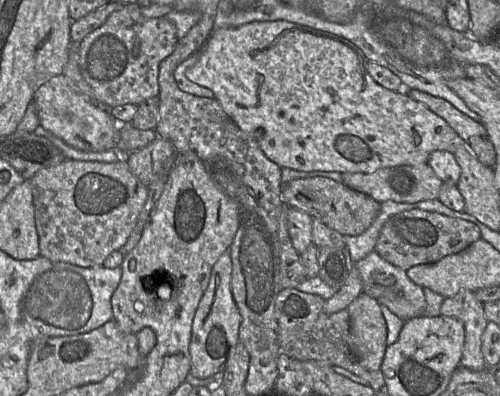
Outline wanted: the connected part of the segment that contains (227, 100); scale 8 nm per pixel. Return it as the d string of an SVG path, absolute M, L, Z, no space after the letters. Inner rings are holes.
M284 20L253 21L238 27L214 29L197 52L199 52L198 60L186 70L186 77L193 83L210 89L229 118L242 131L257 137L265 156L280 167L300 171L372 173L384 167L426 163L429 155L435 150L448 150L454 154L456 146L465 142L442 117L424 103L412 99L405 89L392 91L378 84L368 73L366 68L368 60L361 50L350 41L332 33Z

